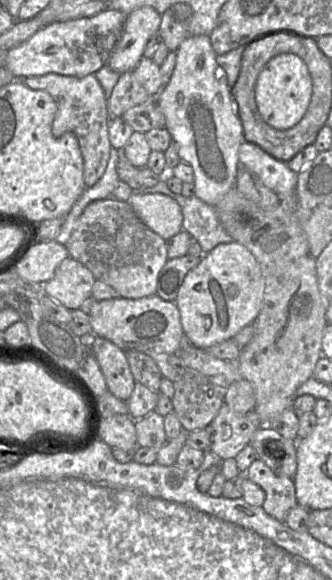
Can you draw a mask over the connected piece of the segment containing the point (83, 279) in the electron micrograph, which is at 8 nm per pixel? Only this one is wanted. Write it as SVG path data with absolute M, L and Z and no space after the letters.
M70 256L57 267L51 280L42 285L42 293L69 310L88 307L95 278L92 272Z

